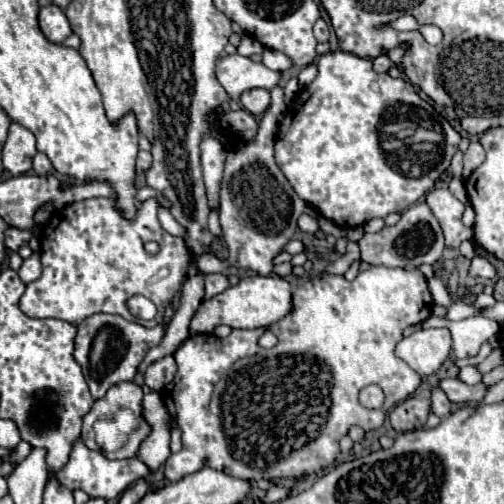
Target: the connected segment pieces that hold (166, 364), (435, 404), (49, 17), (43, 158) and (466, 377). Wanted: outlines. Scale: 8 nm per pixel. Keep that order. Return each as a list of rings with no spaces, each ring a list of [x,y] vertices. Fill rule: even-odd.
[[[166,356],[148,366],[148,370],[144,372],[144,380],[150,390],[162,392],[162,388],[174,378],[174,374],[176,374],[176,362],[172,356]]]
[[[434,388],[432,390],[432,412],[436,414],[436,416],[440,416],[440,418],[444,418],[444,416],[448,416],[452,410],[452,402],[446,398],[446,394],[442,392],[442,390],[438,390],[438,388]]]
[[[50,4],[46,8],[40,8],[40,14],[38,14],[38,22],[40,22],[40,30],[42,34],[54,42],[54,44],[62,44],[70,34],[72,34],[72,28],[68,24],[68,18],[64,16],[64,12]]]
[[[38,152],[36,156],[34,156],[34,172],[36,174],[48,174],[48,172],[52,172],[52,164],[50,164],[50,160],[48,160],[48,156],[46,154],[42,154],[42,152]]]
[[[476,366],[460,368],[460,380],[466,384],[478,384],[482,380],[482,372]]]

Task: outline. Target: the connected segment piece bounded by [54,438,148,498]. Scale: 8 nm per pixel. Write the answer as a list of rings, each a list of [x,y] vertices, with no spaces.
[[[78,438],[72,444],[70,450],[70,458],[68,464],[60,470],[54,472],[54,478],[68,488],[70,492],[74,490],[84,490],[88,496],[102,496],[102,498],[118,498],[132,482],[136,482],[138,478],[148,476],[148,468],[146,464],[142,464],[136,458],[124,458],[124,460],[108,460],[100,450],[90,450],[82,438]]]

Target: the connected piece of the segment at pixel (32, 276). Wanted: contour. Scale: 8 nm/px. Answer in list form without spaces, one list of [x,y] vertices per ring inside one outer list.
[[[30,256],[30,258],[26,258],[26,260],[24,260],[24,264],[20,266],[18,274],[20,274],[20,278],[22,278],[26,284],[28,284],[28,282],[38,280],[38,278],[40,278],[40,274],[42,274],[40,258],[38,258],[38,256]]]

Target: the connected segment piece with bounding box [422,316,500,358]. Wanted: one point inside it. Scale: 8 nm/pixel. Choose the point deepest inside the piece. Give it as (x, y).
(469, 334)

